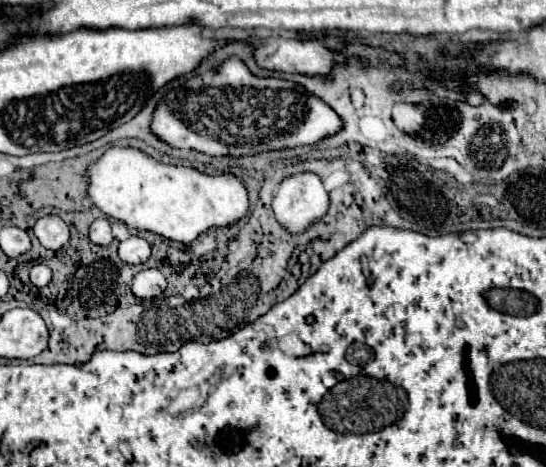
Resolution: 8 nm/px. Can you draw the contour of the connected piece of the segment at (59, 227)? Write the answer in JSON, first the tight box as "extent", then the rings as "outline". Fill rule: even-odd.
{"extent":[33,214,69,250],"outline":[[[55,214],[39,218],[33,230],[39,242],[49,250],[61,250],[69,242],[69,226]]]}

